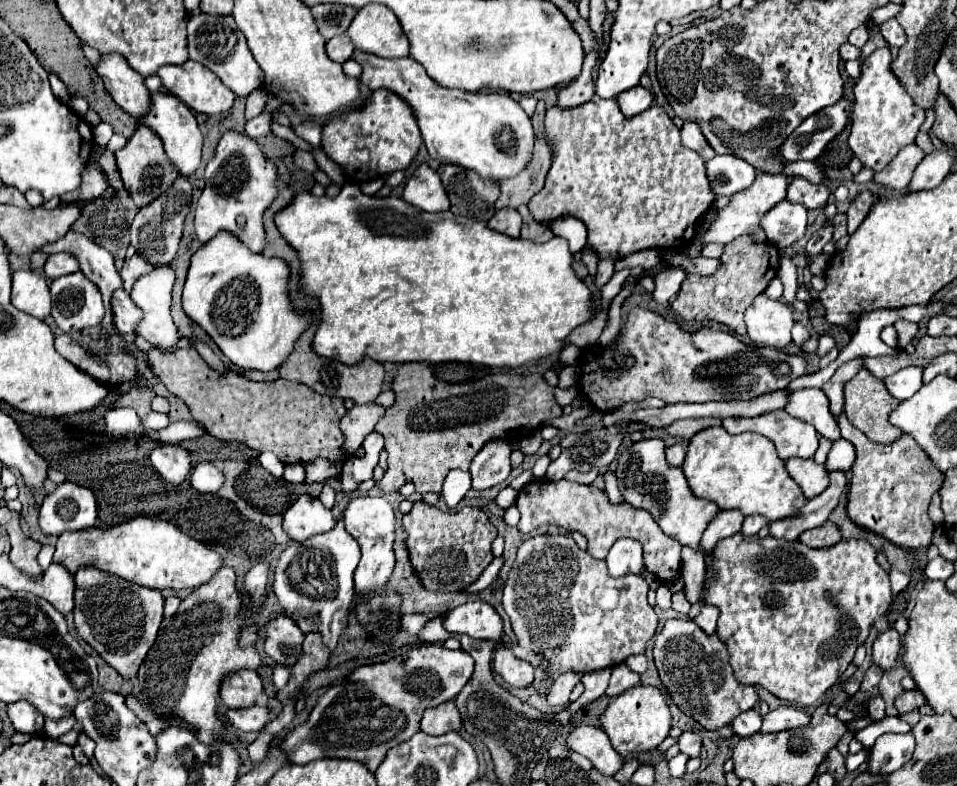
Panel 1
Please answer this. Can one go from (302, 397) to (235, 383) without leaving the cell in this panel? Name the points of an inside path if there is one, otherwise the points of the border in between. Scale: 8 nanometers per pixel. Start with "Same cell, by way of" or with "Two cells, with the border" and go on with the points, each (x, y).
Same cell, by way of (269, 389)

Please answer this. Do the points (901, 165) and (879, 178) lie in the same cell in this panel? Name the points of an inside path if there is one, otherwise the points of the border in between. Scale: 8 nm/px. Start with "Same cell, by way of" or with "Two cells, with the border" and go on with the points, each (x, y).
Same cell, by way of (891, 178)

